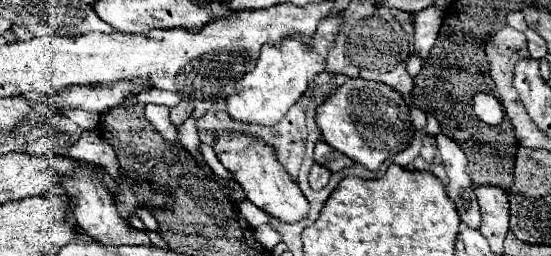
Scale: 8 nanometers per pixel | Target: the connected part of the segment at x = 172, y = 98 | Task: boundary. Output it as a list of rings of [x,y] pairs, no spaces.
[[[153,89],[153,91],[147,91],[143,95],[135,95],[135,97],[127,97],[123,107],[131,107],[135,103],[159,103],[159,105],[165,105],[165,107],[175,107],[181,103],[181,97],[175,95],[175,93],[169,93],[169,91],[161,91],[161,89]]]

